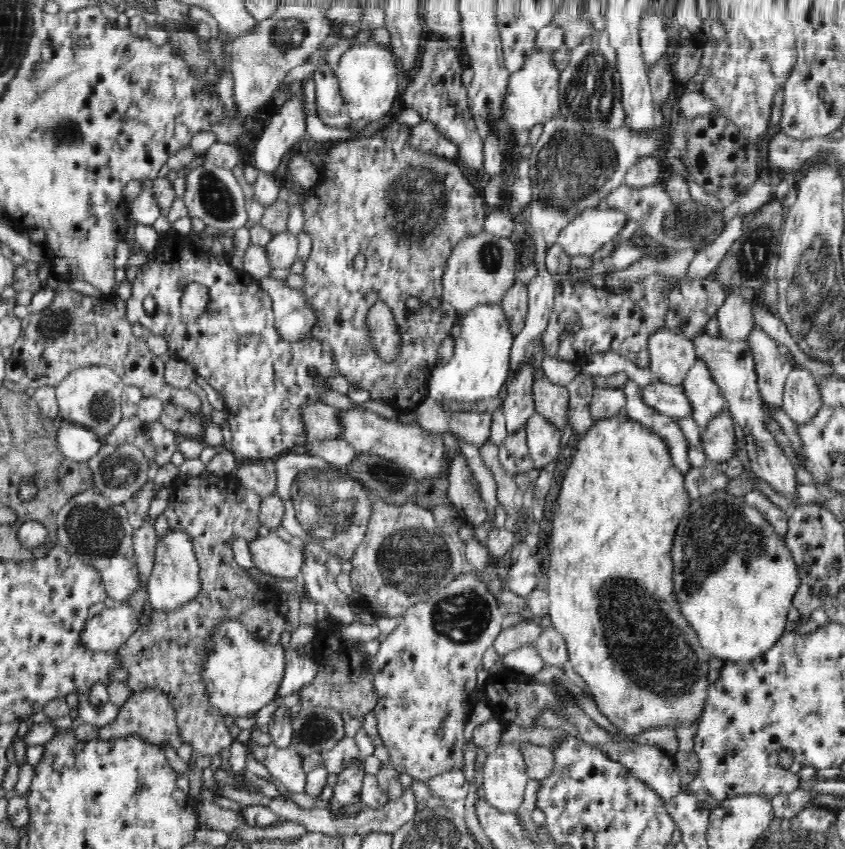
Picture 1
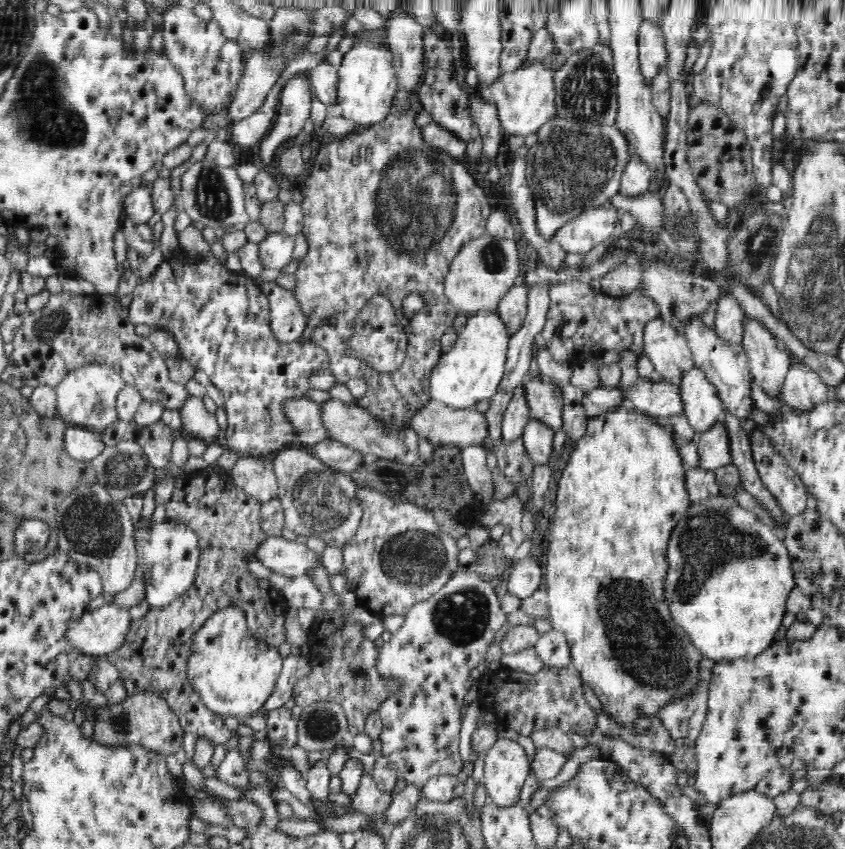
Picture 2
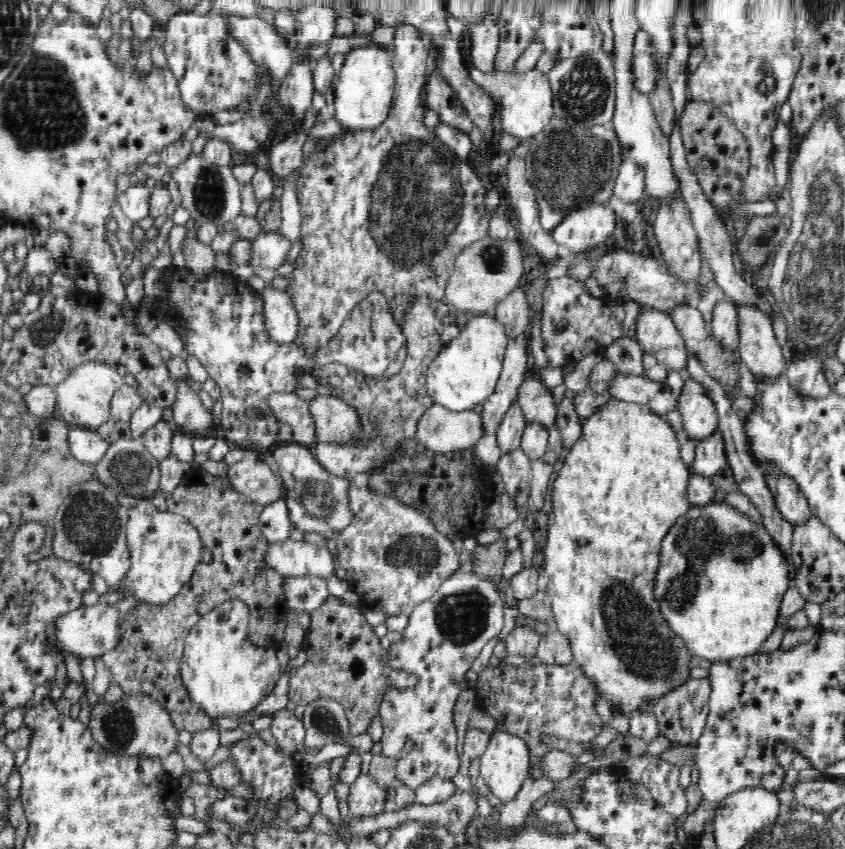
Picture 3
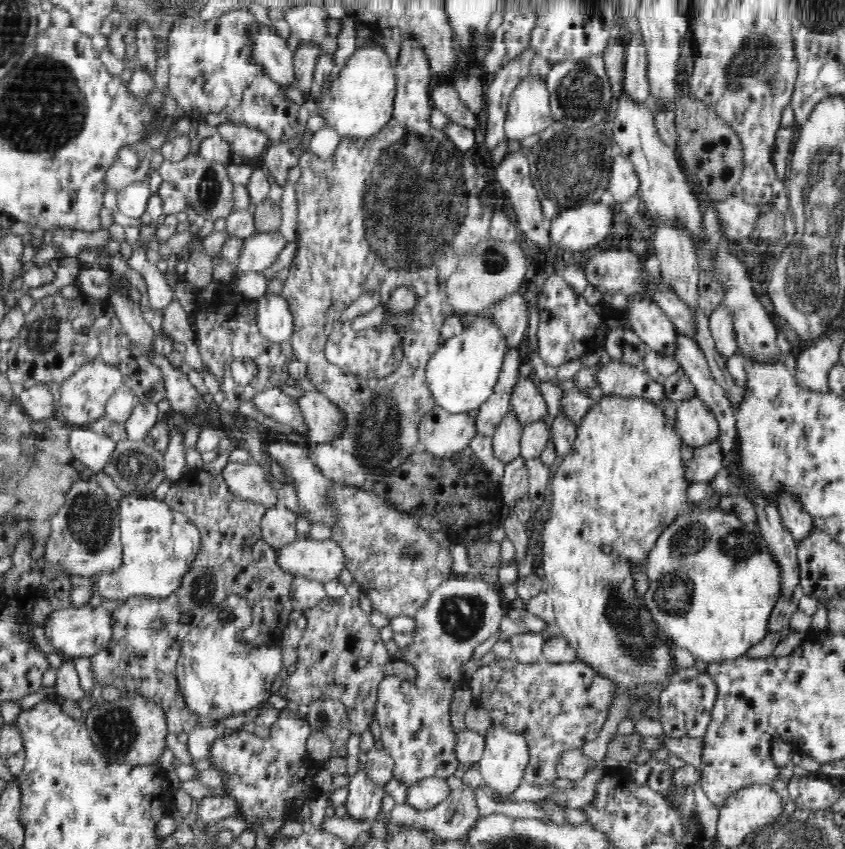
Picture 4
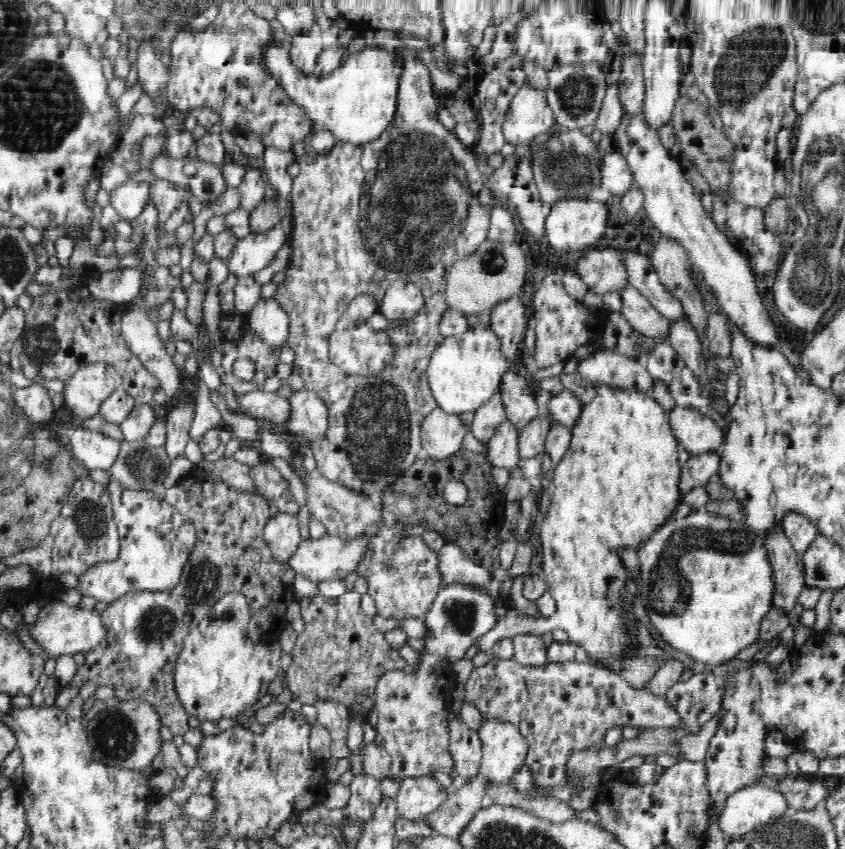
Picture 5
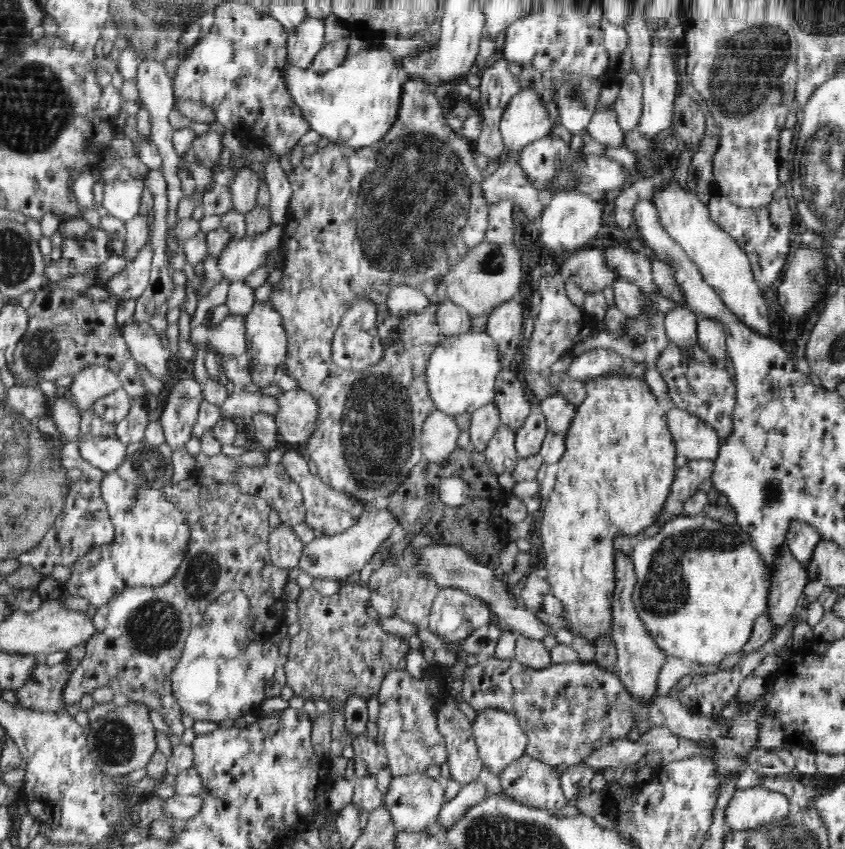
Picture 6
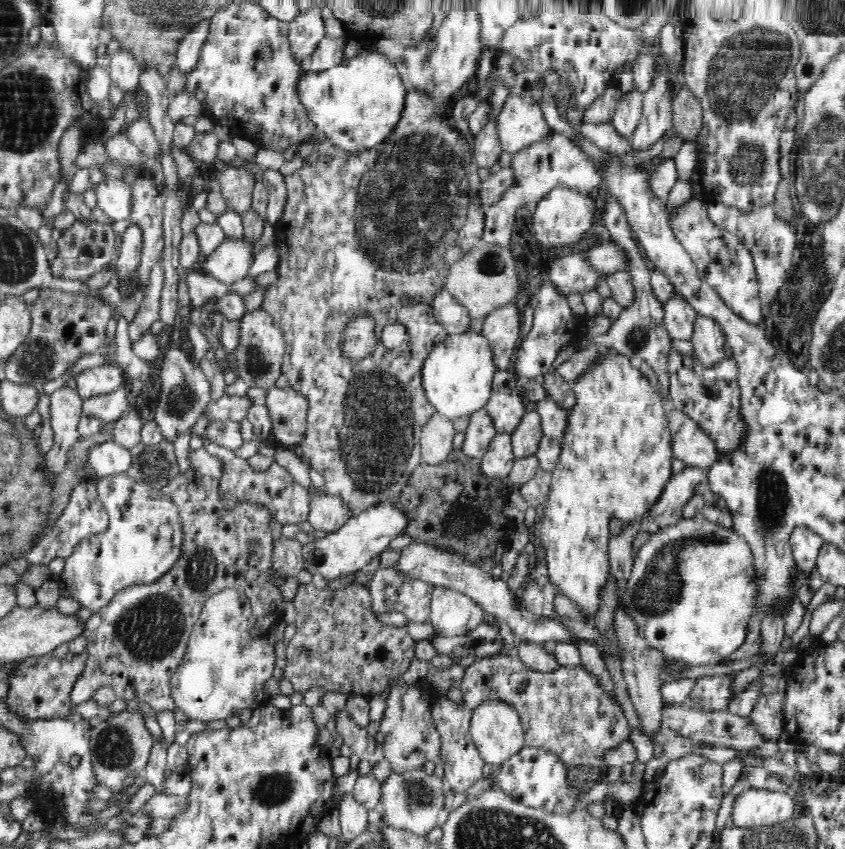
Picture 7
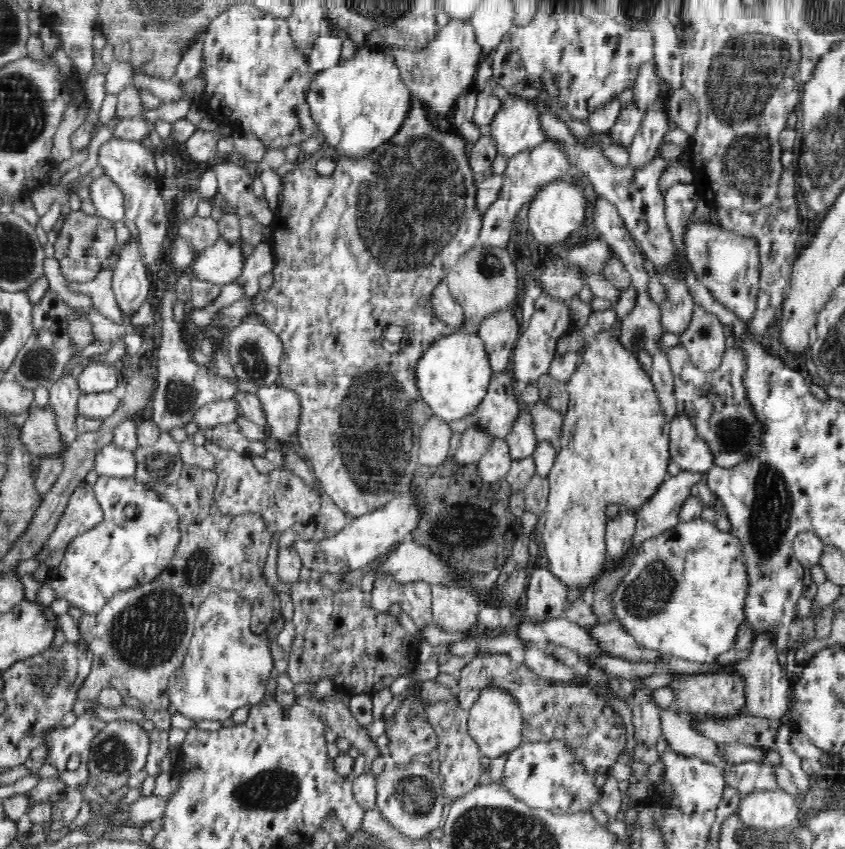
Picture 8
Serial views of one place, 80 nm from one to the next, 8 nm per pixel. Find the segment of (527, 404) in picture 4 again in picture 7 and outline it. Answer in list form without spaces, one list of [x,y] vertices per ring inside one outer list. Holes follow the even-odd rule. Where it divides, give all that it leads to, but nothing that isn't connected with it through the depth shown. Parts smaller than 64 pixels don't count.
[[[497,371],[493,376],[492,394],[484,406],[497,434],[511,434],[520,424],[522,416],[526,414],[522,399],[525,398],[522,390],[516,390],[514,374]]]

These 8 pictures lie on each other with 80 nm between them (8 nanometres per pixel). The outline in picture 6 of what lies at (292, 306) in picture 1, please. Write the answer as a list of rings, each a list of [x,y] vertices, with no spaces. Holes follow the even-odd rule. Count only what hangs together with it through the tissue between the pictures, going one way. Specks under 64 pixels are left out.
[[[256,302],[244,317],[246,331],[246,357],[248,357],[248,376],[257,388],[270,387],[279,379],[278,366],[285,360],[287,352],[286,331],[282,328],[281,316],[267,302]]]

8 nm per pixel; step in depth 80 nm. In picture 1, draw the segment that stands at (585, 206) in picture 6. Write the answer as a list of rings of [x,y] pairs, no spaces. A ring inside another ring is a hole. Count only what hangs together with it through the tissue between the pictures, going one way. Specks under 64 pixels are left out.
[[[610,206],[586,209],[561,229],[556,246],[570,256],[592,256],[603,244],[612,242],[627,220],[625,212]]]

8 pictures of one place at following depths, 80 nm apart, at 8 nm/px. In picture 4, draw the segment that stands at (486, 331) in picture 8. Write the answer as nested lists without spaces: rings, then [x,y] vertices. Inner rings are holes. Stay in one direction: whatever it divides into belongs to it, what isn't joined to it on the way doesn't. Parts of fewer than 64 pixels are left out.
[[[522,291],[493,305],[492,321],[506,340],[506,352],[519,347],[529,328],[529,312]]]

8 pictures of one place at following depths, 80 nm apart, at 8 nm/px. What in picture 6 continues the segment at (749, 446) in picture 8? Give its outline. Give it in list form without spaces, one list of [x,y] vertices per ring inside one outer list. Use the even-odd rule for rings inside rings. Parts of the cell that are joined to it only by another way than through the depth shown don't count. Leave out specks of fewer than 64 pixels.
[[[669,342],[655,369],[663,377],[669,397],[676,407],[704,422],[716,433],[720,446],[734,435],[733,413],[736,407],[737,389],[728,368],[719,364],[707,365],[693,361],[685,350],[680,350],[674,342]]]

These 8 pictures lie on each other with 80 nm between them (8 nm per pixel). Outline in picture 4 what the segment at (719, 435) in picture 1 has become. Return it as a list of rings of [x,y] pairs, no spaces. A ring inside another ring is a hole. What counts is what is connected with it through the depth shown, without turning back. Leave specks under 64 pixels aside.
[[[718,441],[699,449],[693,449],[692,458],[683,462],[683,465],[686,483],[689,486],[711,482],[724,467],[724,458]]]

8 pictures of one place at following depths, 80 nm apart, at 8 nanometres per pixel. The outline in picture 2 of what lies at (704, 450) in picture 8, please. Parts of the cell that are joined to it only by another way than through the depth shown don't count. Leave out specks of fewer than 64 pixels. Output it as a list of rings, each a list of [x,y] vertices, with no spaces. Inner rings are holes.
[[[694,368],[687,371],[678,385],[680,388],[680,399],[682,399],[681,415],[686,418],[690,429],[698,435],[710,431],[724,414],[724,405],[718,396],[717,389],[706,379],[706,375],[700,369]]]

